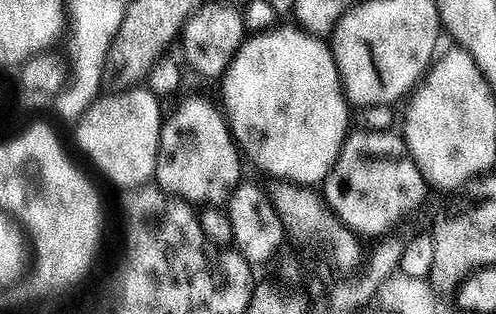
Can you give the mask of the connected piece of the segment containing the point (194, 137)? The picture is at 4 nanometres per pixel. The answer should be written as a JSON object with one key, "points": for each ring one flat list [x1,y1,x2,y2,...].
{"points":[[189,99,177,107,173,116,164,120,161,129,156,186,168,195,176,195,194,205,225,205,233,190,243,182,243,156,233,139,233,132,222,108,205,99]]}

